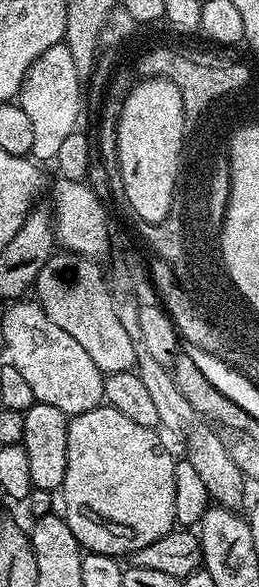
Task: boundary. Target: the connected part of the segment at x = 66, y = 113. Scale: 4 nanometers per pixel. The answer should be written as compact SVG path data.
M65 42L44 49L40 58L28 69L16 99L32 121L30 155L35 160L57 160L62 142L68 138L68 133L79 130L78 114L82 111L82 87L84 91L83 80L72 61L72 53L68 53Z

